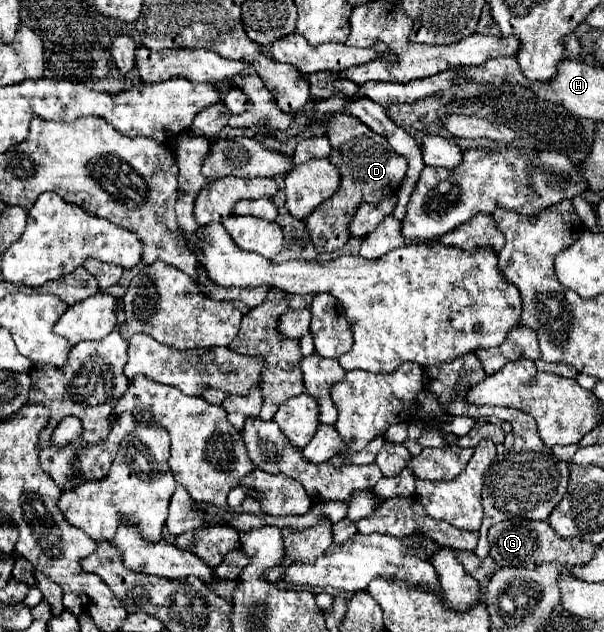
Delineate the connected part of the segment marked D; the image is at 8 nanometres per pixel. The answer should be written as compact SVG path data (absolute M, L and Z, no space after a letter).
M326 114L320 120L310 120L312 126L322 126L326 136L332 144L332 154L328 156L334 166L340 170L340 188L334 192L318 210L314 210L306 218L306 228L310 230L310 236L314 240L314 246L320 252L330 252L336 248L342 248L348 240L346 226L350 222L350 216L358 208L360 202L380 202L384 196L398 192L408 162L402 154L398 154L384 136L370 130L364 122L360 122L356 116L350 114Z

